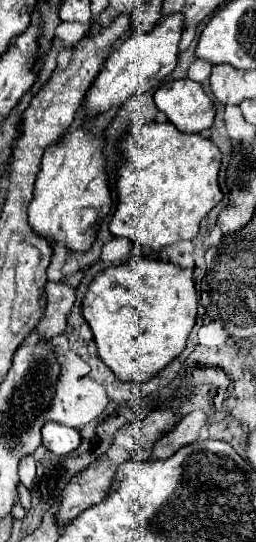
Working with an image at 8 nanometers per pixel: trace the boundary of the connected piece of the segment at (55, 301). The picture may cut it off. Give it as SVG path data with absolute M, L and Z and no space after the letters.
M49 281L45 285L45 313L39 325L35 327L39 339L49 341L55 335L61 335L65 331L67 315L75 303L75 289L63 283L53 283Z

